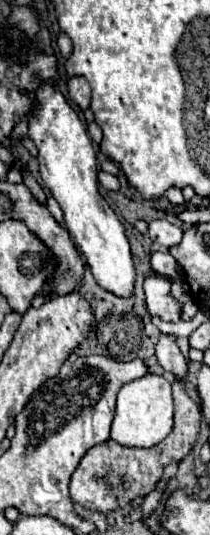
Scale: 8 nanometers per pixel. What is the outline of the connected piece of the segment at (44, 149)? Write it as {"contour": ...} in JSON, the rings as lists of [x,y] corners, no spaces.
{"contour":[[[49,85],[39,87],[37,101],[41,103],[41,109],[35,119],[29,121],[29,135],[39,149],[37,159],[41,179],[61,205],[65,215],[65,227],[71,233],[71,239],[77,249],[85,255],[87,265],[91,267],[91,273],[97,283],[117,297],[131,297],[135,287],[131,247],[123,223],[117,219],[115,211],[99,193],[97,161],[85,123],[69,107],[65,97]]]}

